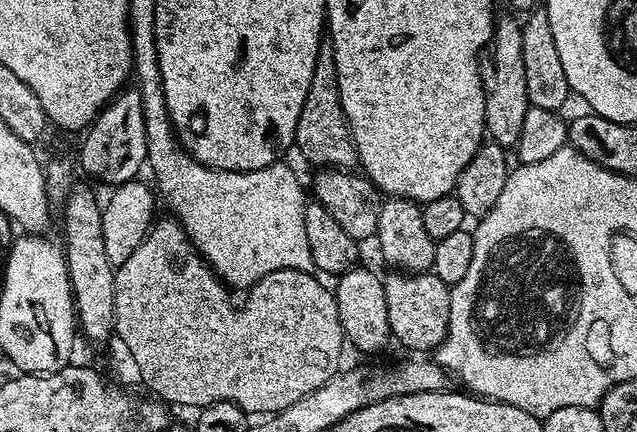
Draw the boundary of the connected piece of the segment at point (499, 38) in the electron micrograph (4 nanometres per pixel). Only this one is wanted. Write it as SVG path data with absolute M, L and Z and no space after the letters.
M500 17L496 21L495 29L493 31L493 47L495 51L491 54L491 74L489 70L489 89L487 90L487 103L485 104L485 124L487 125L485 134L490 141L495 142L498 146L504 148L514 148L517 144L517 140L521 136L521 124L525 124L525 112L530 108L531 101L529 100L529 92L525 92L525 56L521 56L521 32L523 31L520 19L515 18L503 18Z

